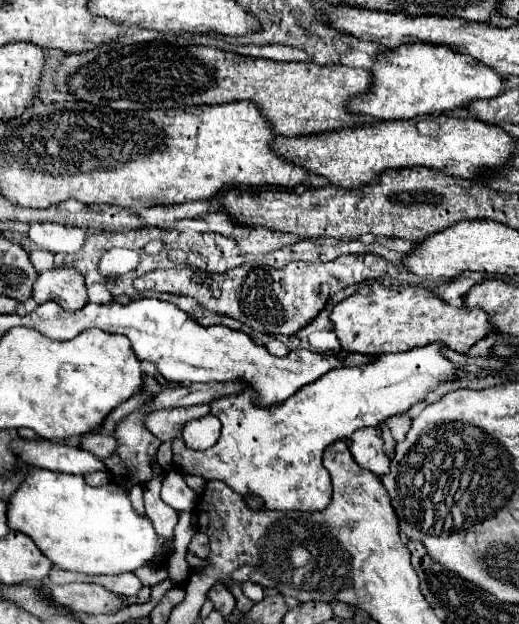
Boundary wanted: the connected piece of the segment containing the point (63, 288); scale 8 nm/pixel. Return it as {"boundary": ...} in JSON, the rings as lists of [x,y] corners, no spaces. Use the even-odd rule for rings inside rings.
{"boundary":[[[66,268],[42,272],[34,282],[32,298],[38,304],[54,300],[64,310],[78,310],[88,304],[84,276],[76,270],[66,270]]]}

